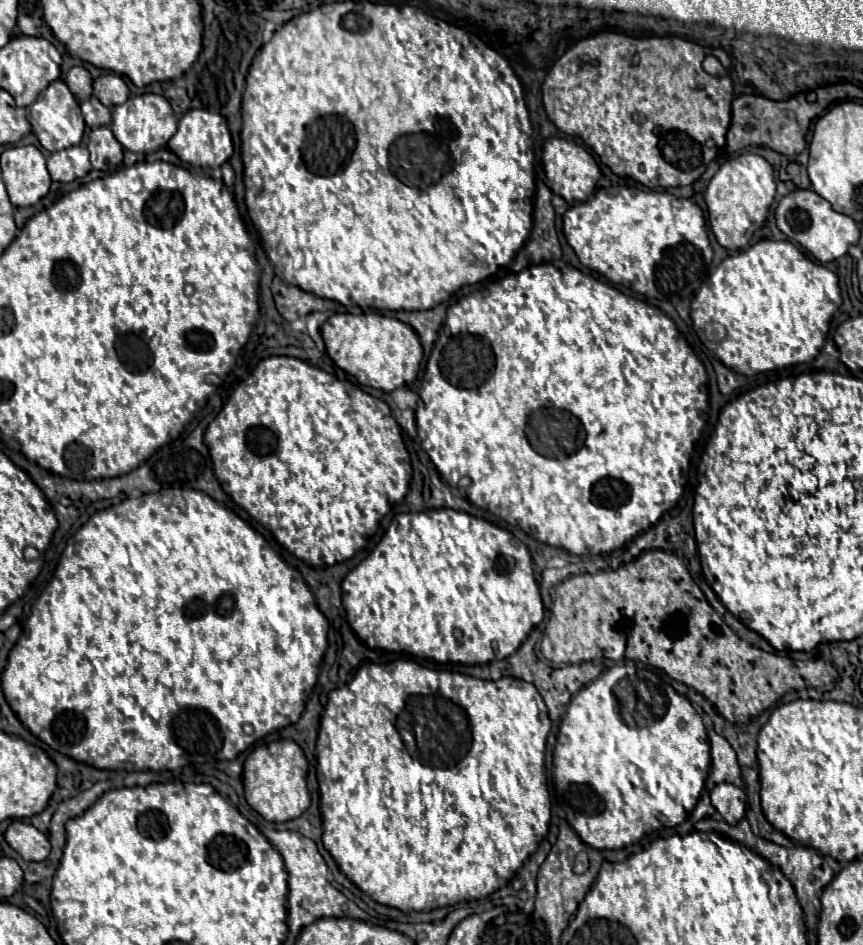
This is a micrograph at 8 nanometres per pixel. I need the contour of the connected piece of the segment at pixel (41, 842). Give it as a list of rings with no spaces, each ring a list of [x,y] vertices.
[[[12,821],[4,837],[8,845],[22,855],[24,861],[44,861],[50,855],[48,837],[30,823]]]

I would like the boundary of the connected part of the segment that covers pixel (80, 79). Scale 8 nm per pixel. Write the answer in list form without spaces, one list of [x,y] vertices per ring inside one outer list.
[[[72,67],[66,75],[66,85],[78,101],[90,99],[92,95],[92,75],[84,67]]]

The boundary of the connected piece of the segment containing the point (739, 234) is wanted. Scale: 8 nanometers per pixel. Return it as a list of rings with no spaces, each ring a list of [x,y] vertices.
[[[744,153],[732,161],[726,161],[718,169],[718,173],[710,179],[704,195],[708,207],[708,221],[716,241],[730,251],[746,247],[752,235],[764,225],[774,197],[776,197],[774,169],[764,157]]]

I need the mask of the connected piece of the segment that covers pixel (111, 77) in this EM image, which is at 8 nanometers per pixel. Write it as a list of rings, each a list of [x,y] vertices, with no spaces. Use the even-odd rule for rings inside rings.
[[[108,73],[108,75],[100,75],[94,81],[94,97],[98,97],[100,103],[106,107],[116,107],[124,103],[128,95],[130,95],[130,89],[120,75]]]

